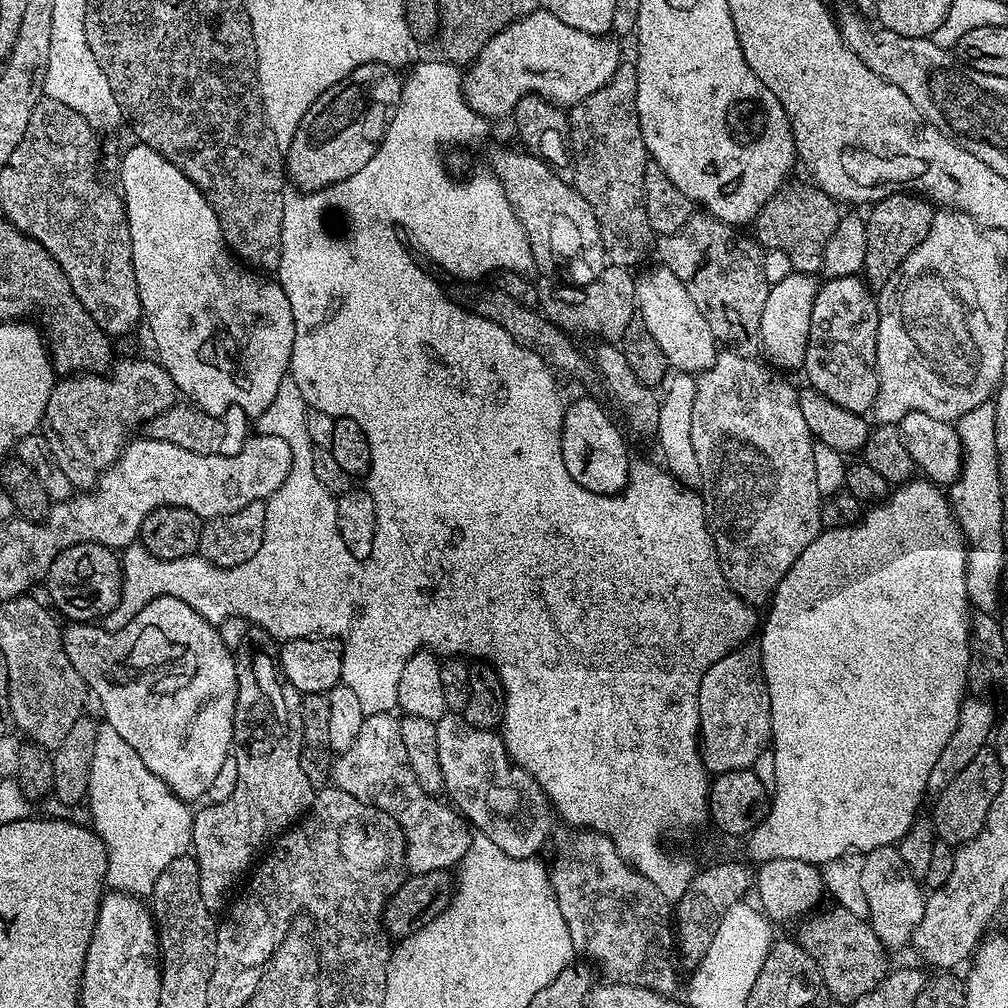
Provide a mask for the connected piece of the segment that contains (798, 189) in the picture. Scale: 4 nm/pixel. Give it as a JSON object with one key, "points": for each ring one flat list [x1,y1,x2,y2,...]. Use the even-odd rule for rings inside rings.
{"points":[[785,183,762,206,754,221,754,239,761,249,782,250,782,254,790,258,792,271,816,274,824,267,826,242,830,242,830,234,834,234,842,212,836,209,839,208,837,201,815,184,792,183]]}

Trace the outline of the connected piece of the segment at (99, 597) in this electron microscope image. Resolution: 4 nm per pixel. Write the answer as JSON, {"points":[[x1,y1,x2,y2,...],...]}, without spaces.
{"points":[[101,544,70,546,54,558,46,577,51,607,72,622,96,622,120,601,122,560,113,549]]}

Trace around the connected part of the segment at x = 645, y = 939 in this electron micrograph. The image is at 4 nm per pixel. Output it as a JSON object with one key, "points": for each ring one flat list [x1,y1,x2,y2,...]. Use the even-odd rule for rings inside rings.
{"points":[[572,830,556,844,556,861,550,864,552,892,556,896,562,918,570,930,572,947,585,952,593,965,605,972,609,981,624,985,650,986,666,998,676,990,674,958,674,908,668,897,642,873,622,858,616,843,602,832]]}

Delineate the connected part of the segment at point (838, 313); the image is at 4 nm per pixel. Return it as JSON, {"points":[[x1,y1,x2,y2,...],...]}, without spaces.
{"points":[[859,275,854,276,829,276,816,289,814,310,810,310,810,338,806,342,806,358,802,369,803,375,808,375,807,383,818,394,830,398,834,406,842,406,842,410,850,410,861,414,871,413,876,395,878,394,878,374,876,373,876,347,878,346,878,300,867,280]]}

